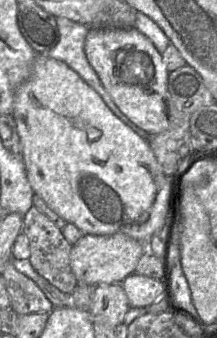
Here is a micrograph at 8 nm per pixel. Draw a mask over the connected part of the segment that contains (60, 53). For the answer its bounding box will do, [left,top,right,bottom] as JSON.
[42,16,151,140]

